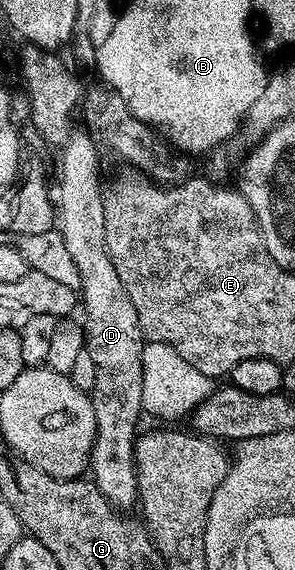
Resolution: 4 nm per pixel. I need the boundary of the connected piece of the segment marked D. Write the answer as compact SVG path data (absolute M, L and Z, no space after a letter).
M71 135L62 152L62 173L56 184L56 228L61 232L69 257L76 262L80 276L80 312L86 315L84 331L86 352L96 364L96 386L92 393L98 433L90 451L89 475L95 488L104 494L112 507L130 510L139 503L138 471L134 469L134 427L144 416L144 368L142 346L144 337L136 306L124 290L124 282L116 275L116 266L108 258L104 230L103 187L98 186L98 152L89 135Z

